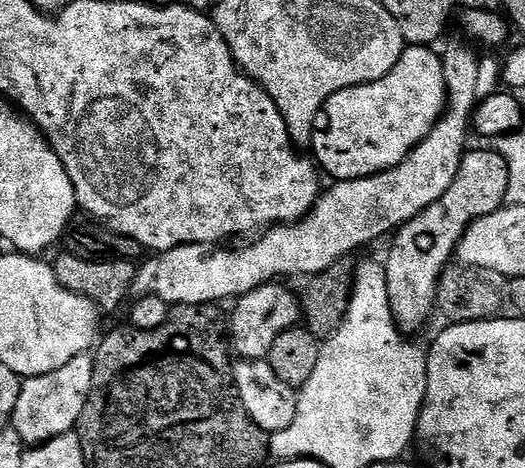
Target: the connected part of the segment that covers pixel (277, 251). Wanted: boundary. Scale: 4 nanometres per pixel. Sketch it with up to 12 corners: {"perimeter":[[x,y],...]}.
{"perimeter":[[473,46],[440,53],[444,115],[398,167],[329,184],[241,249],[179,245],[133,298],[210,305],[311,279],[450,189],[481,96]]}

